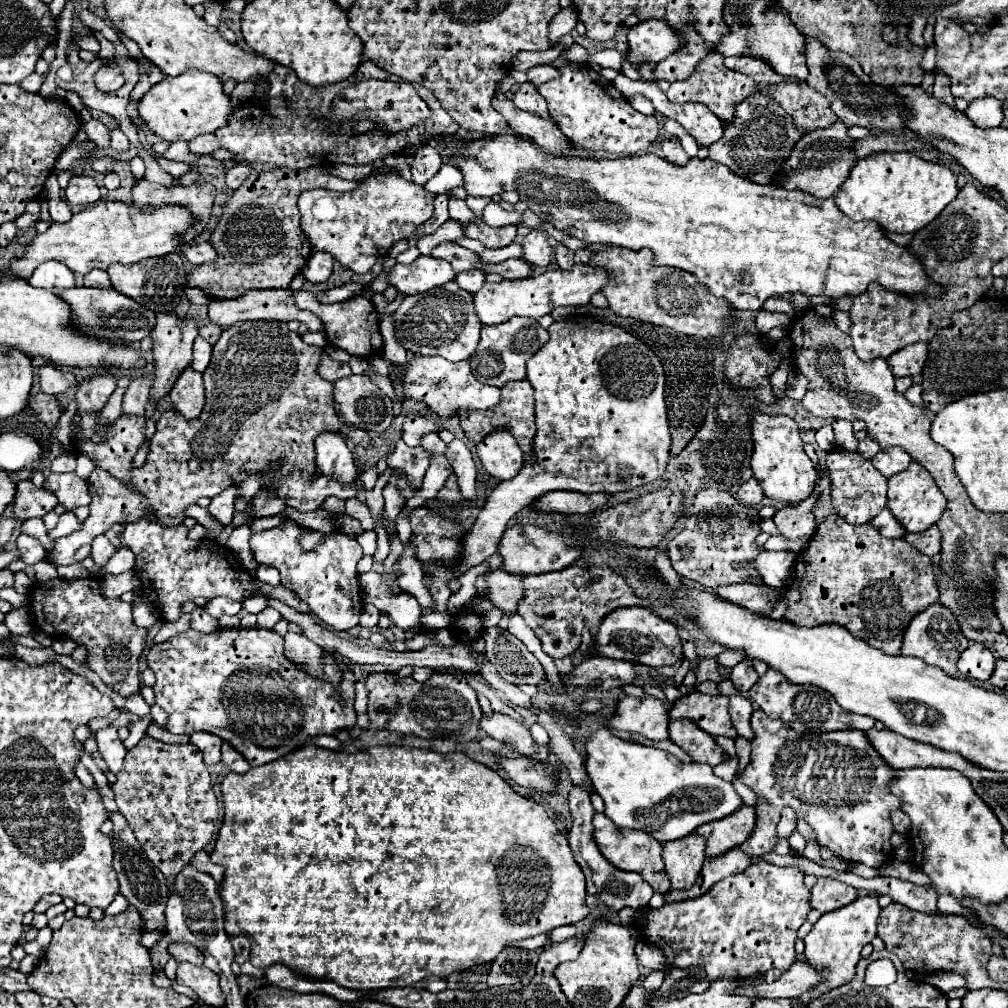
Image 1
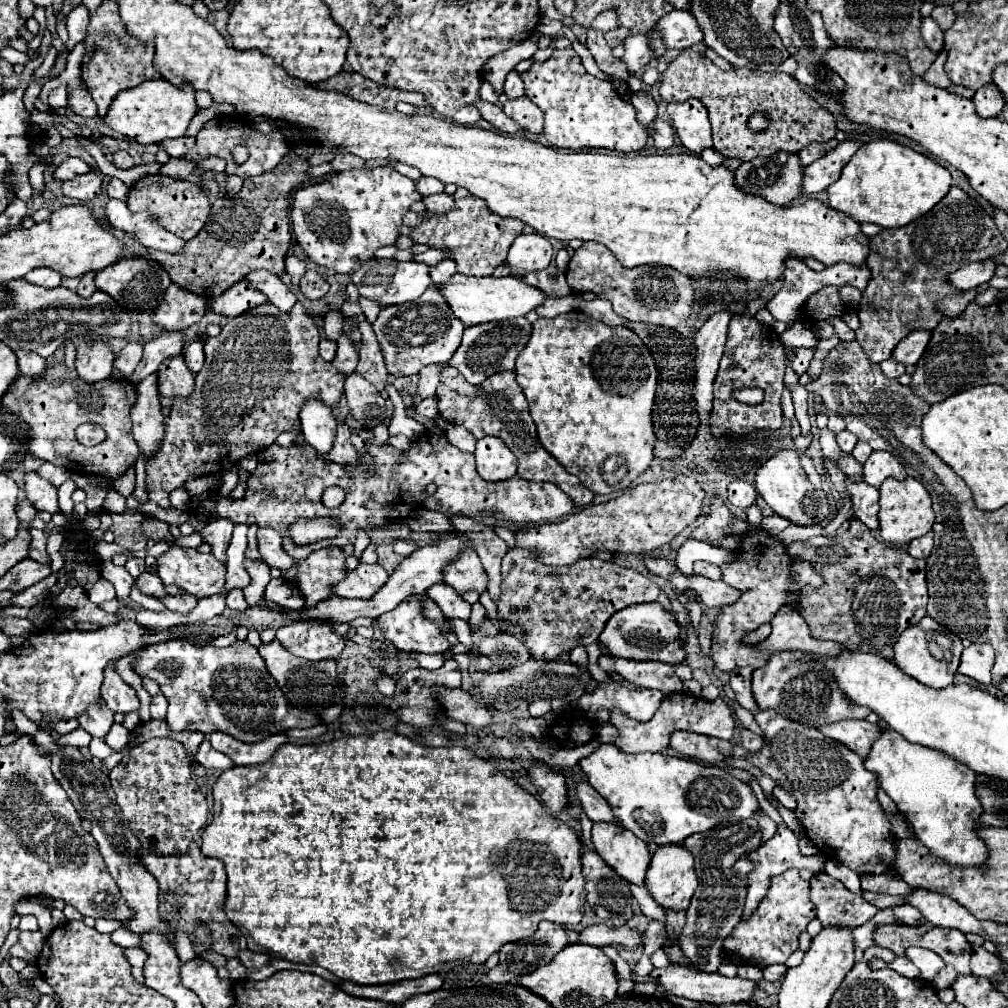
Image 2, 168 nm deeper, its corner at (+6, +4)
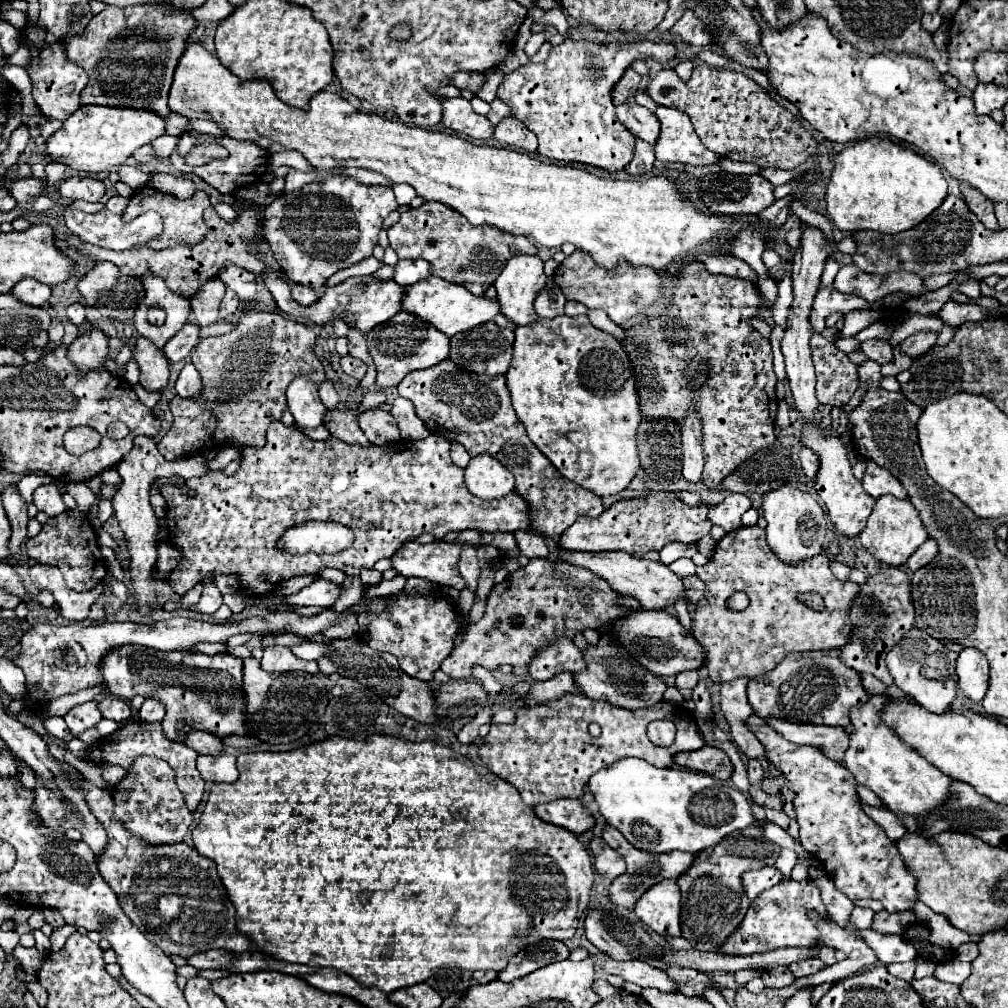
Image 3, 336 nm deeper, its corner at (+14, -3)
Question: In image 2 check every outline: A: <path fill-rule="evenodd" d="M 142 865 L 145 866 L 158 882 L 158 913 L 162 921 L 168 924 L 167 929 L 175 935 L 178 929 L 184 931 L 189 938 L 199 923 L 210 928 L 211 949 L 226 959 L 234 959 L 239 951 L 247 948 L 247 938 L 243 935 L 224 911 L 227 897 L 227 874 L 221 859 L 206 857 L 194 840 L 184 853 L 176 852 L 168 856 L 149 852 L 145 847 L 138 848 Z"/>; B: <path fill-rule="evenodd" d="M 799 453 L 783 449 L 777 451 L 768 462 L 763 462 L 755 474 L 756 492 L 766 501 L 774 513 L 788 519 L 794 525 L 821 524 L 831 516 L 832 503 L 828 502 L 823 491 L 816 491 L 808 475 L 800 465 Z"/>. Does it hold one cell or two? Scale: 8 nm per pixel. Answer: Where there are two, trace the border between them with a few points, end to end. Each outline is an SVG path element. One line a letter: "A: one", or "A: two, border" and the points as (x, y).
A: one
B: one

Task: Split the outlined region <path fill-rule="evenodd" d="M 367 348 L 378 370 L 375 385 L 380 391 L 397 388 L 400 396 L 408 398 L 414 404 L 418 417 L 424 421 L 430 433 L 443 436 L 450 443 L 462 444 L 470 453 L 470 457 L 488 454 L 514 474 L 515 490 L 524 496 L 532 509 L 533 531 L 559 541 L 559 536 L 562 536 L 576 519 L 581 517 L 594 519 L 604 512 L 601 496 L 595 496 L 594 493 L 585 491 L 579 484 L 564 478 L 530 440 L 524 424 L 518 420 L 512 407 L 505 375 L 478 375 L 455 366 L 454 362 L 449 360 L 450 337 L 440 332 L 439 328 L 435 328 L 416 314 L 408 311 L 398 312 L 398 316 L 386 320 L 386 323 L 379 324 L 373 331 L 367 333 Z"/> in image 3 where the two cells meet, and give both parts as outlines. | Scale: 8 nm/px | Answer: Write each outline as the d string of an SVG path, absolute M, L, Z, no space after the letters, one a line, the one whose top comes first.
M405 311L398 312L398 316L369 331L367 348L378 370L375 385L380 391L384 391L388 388L397 388L410 372L430 368L449 359L450 337L426 320L422 320L420 316Z
M447 359L430 368L408 373L398 384L397 392L414 404L418 417L430 433L443 436L450 443L462 444L470 457L488 454L514 474L515 490L524 496L532 509L533 531L559 541L559 536L576 519L594 519L604 512L601 496L564 478L530 440L512 407L505 375L478 375Z

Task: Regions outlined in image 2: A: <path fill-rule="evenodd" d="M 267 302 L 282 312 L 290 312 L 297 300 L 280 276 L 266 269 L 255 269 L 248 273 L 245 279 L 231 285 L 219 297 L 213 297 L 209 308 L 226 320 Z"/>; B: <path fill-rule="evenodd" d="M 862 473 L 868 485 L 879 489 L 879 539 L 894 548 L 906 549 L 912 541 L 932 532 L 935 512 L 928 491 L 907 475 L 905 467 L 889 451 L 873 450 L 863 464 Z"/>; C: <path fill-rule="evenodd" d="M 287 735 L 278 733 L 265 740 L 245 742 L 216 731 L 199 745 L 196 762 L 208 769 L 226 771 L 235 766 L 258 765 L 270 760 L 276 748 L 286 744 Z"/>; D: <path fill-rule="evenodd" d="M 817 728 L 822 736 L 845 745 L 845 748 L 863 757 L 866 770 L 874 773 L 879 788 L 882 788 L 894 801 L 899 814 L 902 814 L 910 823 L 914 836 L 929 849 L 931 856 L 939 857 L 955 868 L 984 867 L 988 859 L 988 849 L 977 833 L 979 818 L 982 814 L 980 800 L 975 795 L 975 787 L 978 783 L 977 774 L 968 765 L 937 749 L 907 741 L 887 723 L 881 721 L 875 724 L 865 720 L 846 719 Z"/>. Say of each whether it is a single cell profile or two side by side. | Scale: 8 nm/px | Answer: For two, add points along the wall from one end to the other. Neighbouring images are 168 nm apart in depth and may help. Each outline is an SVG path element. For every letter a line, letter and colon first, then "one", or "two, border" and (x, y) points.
A: two, border (245, 279), (257, 290), (267, 301)
B: two, border (908, 477), (903, 480), (893, 477), (886, 478), (879, 488)
C: two, border (206, 738), (211, 746), (225, 754), (235, 765)
D: two, border (878, 723), (880, 731), (865, 757)

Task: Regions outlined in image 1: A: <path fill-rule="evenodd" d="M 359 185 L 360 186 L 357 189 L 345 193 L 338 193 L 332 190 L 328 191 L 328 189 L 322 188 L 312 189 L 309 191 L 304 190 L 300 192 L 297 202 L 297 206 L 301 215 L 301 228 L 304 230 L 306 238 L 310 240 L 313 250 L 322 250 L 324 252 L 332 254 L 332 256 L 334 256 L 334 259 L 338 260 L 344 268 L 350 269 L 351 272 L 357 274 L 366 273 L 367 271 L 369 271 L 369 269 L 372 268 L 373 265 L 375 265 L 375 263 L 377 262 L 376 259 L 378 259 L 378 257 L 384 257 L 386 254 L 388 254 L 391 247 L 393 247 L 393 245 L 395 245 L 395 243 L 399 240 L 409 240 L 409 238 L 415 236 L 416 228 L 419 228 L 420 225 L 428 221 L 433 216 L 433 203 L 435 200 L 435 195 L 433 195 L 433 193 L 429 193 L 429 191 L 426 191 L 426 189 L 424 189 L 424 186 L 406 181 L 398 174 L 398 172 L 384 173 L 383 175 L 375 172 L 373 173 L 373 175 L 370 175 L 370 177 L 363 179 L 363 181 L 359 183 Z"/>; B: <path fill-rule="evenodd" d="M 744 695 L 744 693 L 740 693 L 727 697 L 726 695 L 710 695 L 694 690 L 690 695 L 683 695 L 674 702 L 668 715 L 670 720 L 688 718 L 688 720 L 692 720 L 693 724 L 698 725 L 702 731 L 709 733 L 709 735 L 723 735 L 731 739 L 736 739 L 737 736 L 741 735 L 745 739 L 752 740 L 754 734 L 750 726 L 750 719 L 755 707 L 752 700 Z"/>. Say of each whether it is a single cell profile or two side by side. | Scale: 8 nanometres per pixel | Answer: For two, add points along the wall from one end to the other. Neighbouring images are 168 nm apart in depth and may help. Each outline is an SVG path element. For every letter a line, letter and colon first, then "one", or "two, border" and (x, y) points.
A: one
B: two, border (728, 697), (727, 711), (730, 722), (738, 735)

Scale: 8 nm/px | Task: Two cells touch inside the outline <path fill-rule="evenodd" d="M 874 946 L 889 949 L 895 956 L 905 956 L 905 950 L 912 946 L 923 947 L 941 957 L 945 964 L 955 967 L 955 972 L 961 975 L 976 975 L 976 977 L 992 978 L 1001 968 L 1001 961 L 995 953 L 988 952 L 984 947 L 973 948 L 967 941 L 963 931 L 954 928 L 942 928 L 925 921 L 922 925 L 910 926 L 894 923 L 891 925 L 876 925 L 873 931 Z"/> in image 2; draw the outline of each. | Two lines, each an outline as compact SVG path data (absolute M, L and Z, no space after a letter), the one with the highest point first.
M925 921L922 925L910 926L894 923L891 925L876 925L873 931L874 946L889 949L895 956L905 956L905 950L912 946L923 947L930 952L941 957L945 964L955 967L955 972L961 975L971 975L969 969L969 956L973 951L973 946L967 941L963 931L954 928L942 928Z
M984 947L973 948L969 956L969 969L971 975L982 978L992 978L1001 968L1001 961L995 953L988 952Z

